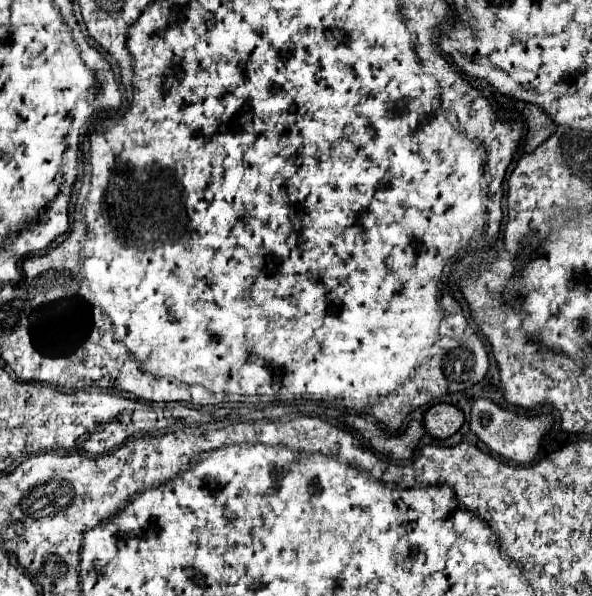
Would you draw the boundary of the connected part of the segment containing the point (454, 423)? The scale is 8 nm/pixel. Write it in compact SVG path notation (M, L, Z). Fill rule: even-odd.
M439 403L433 405L427 413L425 413L425 429L431 437L435 439L447 439L453 433L457 433L463 425L465 417L463 413L447 403Z

